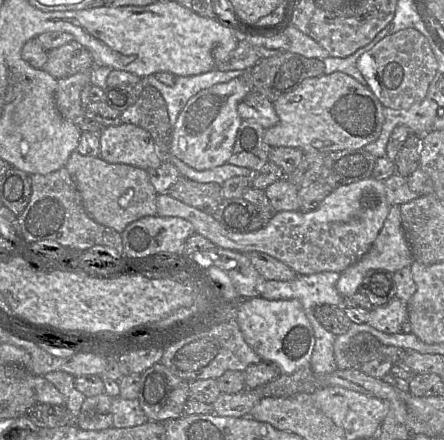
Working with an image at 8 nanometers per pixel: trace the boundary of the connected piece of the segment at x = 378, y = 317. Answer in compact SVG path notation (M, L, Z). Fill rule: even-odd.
M396 296L387 304L369 311L367 323L375 329L387 333L402 333L401 326L408 321L408 305Z

